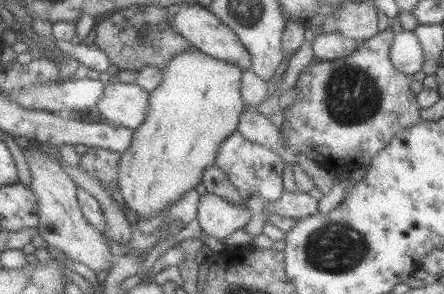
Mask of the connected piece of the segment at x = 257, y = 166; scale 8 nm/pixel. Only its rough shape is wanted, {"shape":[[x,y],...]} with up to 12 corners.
{"shape":[[238,135],[215,164],[245,200],[284,193],[286,158]]}

